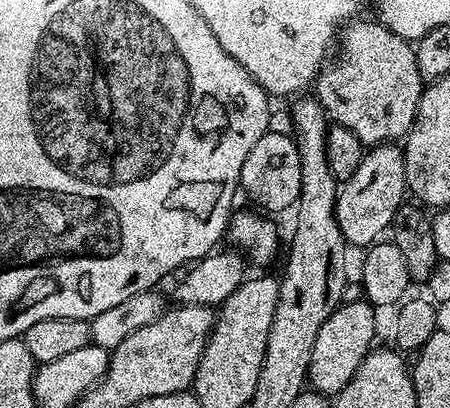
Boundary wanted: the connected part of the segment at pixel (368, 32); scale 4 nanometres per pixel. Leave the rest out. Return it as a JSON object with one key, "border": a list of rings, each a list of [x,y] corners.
{"border":[[[359,17],[342,28],[338,51],[335,63],[334,59],[328,62],[313,85],[328,116],[352,131],[364,145],[395,143],[406,137],[417,117],[425,86],[417,69],[414,46],[382,23],[366,23]]]}

